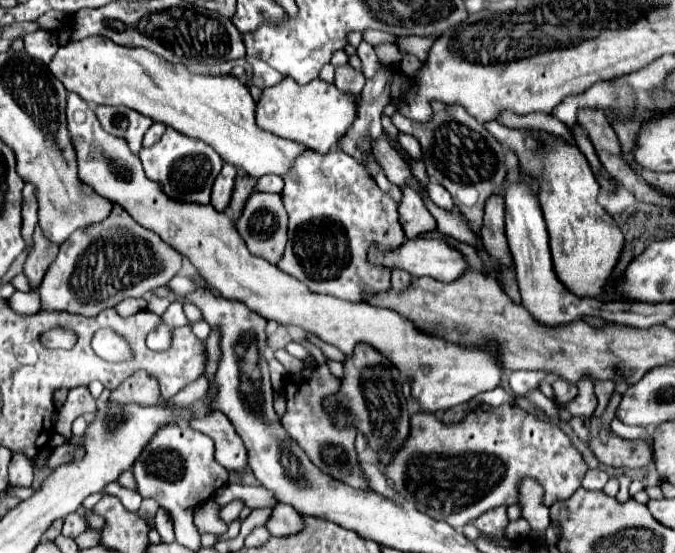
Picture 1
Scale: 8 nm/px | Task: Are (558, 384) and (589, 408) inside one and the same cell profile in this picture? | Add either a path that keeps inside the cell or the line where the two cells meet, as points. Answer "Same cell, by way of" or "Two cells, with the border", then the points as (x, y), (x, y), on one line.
Two cells, with the border (559, 403), (567, 403), (575, 399), (575, 396), (577, 396), (578, 394), (578, 388), (576, 383)

